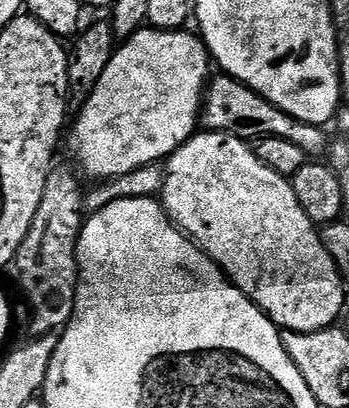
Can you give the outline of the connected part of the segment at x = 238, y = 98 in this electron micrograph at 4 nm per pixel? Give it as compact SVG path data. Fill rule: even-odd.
M218 74L209 81L204 93L201 123L212 132L227 132L240 137L247 142L257 142L264 136L284 138L288 142L296 142L300 150L306 152L307 157L314 158L317 152L325 153L328 148L328 139L321 127L317 124L305 124L292 118L284 110L280 110L272 102L268 102L254 92L246 84L242 84L233 76Z

